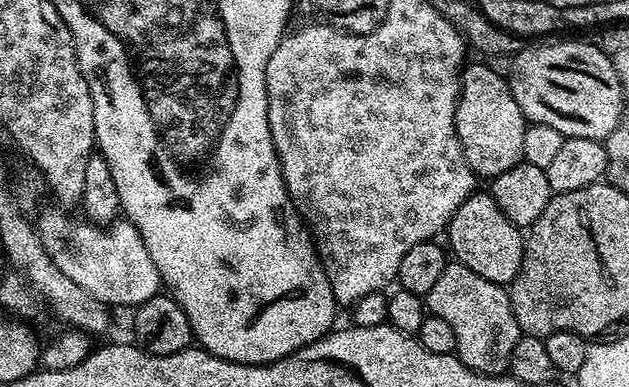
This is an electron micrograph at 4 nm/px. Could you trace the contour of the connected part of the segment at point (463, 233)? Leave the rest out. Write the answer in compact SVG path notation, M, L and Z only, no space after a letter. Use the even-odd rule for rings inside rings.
M474 192L467 200L463 200L463 204L459 204L447 227L447 246L452 257L471 268L475 276L483 276L483 280L491 280L495 284L505 286L512 283L523 264L525 238L519 227L507 220L507 216L503 216L499 204L495 204L492 193L481 193Z

